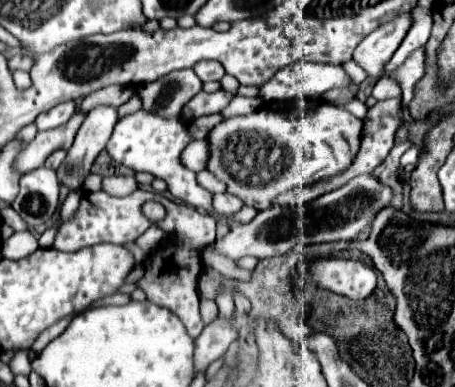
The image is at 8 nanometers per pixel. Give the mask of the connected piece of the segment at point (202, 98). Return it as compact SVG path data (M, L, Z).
M224 89L216 91L216 93L204 93L200 91L192 101L188 101L182 109L182 121L190 123L196 117L202 115L210 115L210 113L220 113L220 109L226 107L226 103L232 99L232 95Z

